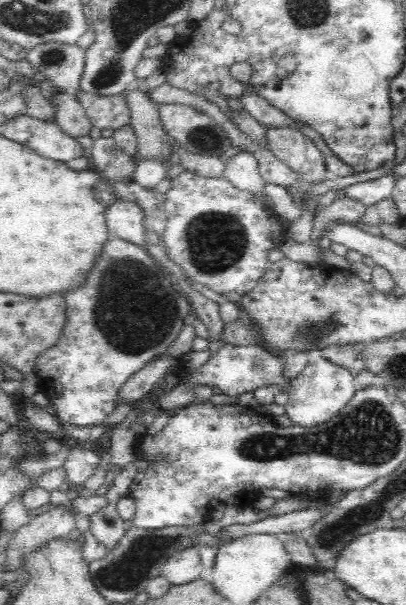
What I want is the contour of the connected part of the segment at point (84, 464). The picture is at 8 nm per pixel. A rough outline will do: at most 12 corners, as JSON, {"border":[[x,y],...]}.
{"border":[[73,449],[63,465],[73,486],[96,482],[100,455]]}

